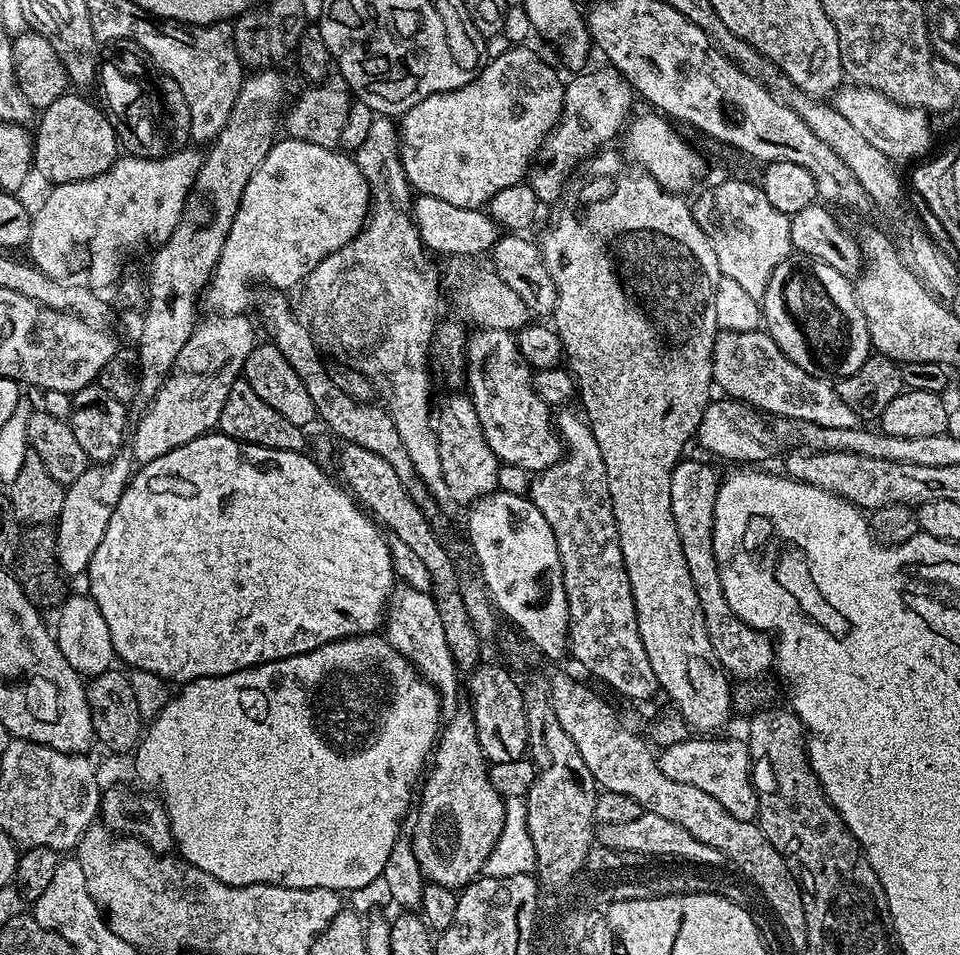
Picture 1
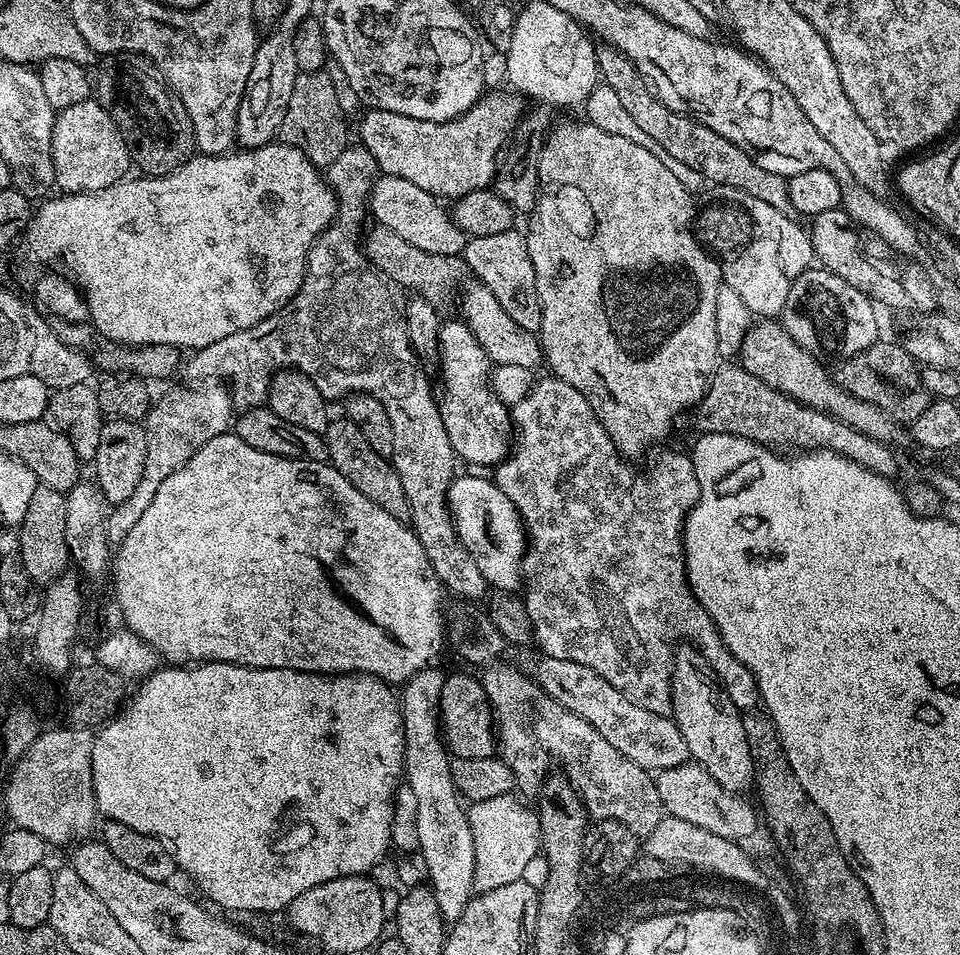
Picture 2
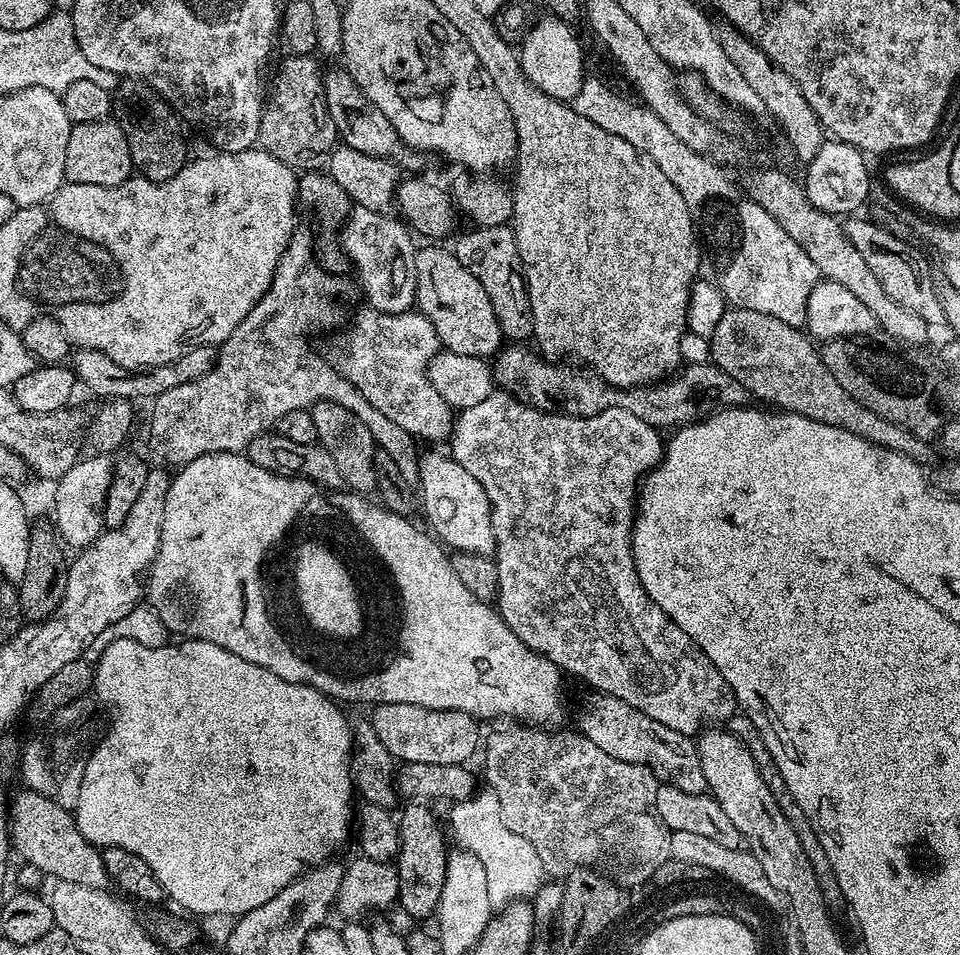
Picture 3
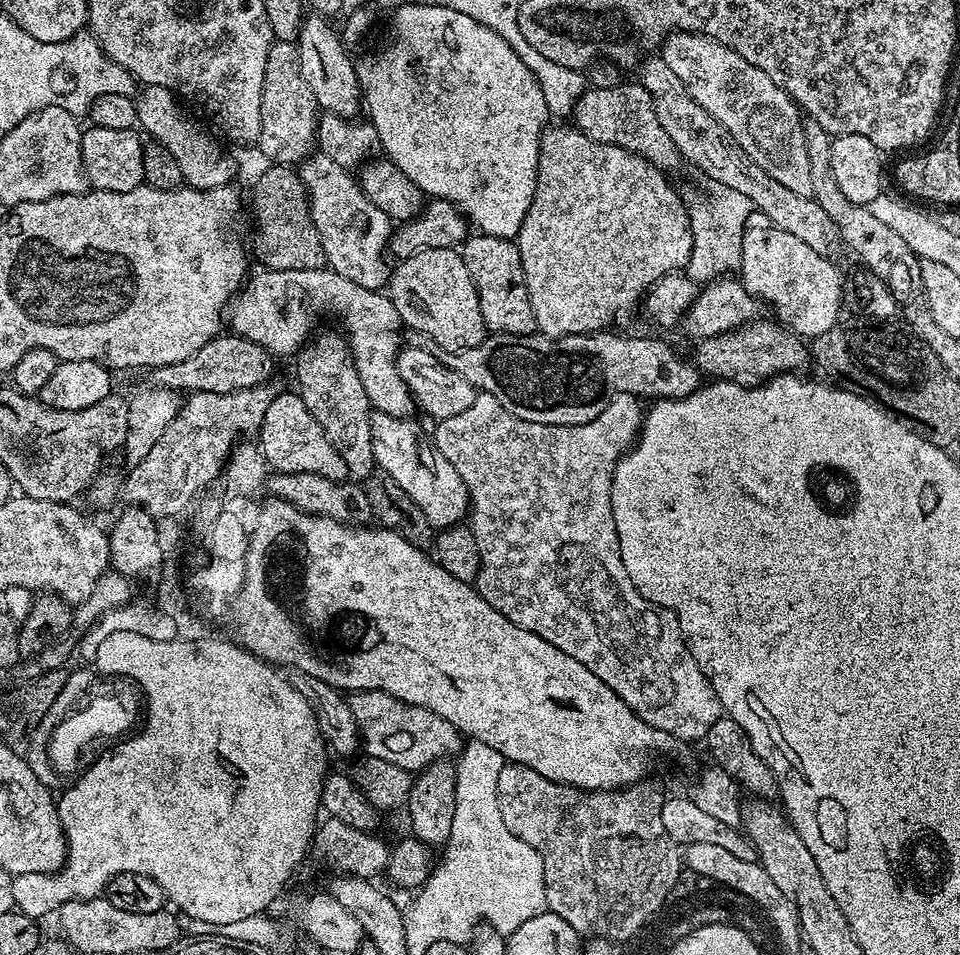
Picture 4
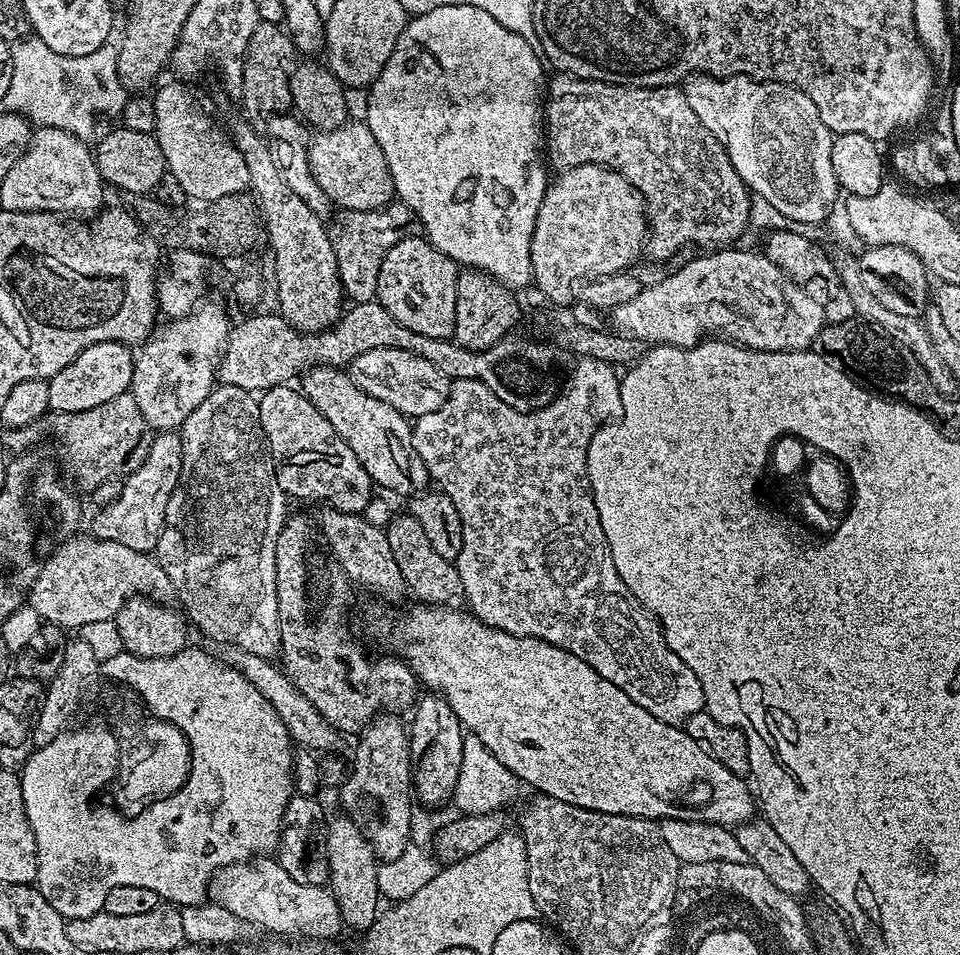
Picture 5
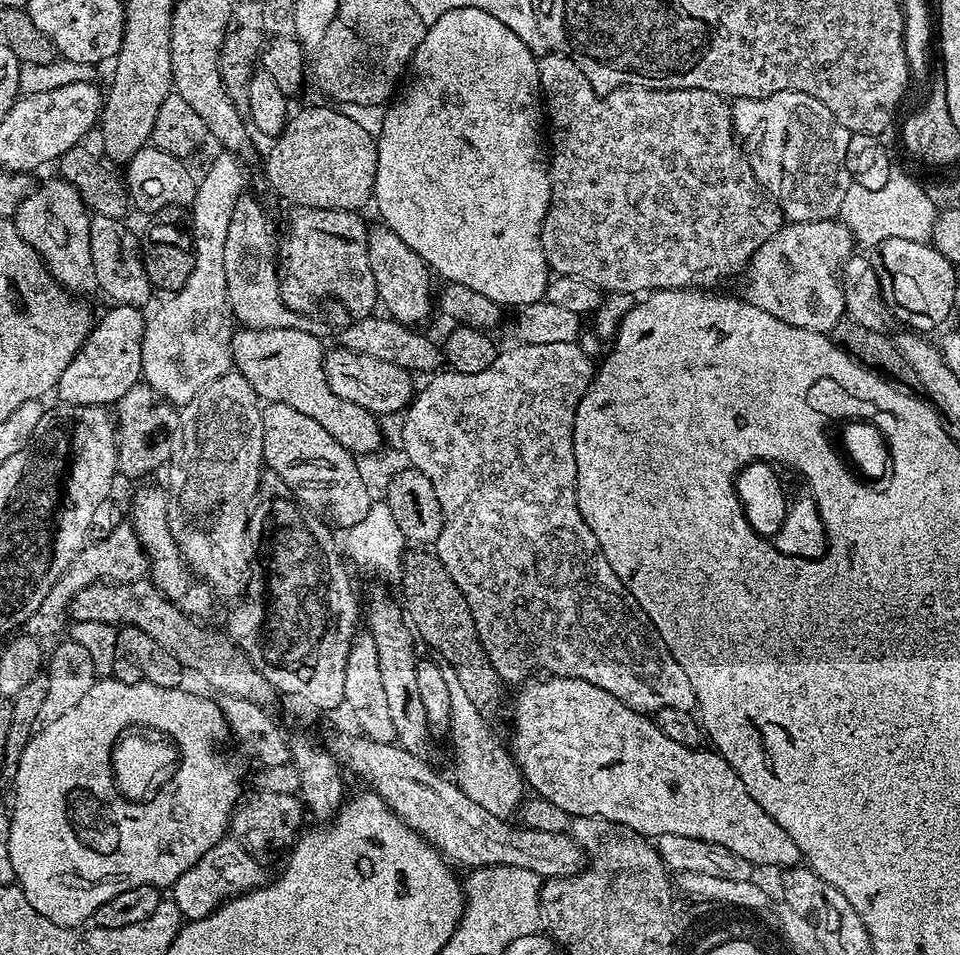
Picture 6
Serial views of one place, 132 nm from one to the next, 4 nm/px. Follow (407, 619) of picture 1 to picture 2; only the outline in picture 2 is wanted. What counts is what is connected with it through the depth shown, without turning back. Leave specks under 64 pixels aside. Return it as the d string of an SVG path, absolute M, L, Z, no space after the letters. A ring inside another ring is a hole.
M436 666L423 668L418 675L412 676L402 685L402 707L400 719L404 725L404 770L406 787L414 790L414 799L418 802L418 853L424 860L427 883L438 902L438 910L445 922L455 922L466 910L474 895L474 834L470 830L468 813L456 786L451 780L449 766L450 753L442 739L440 726L440 695L444 685L445 673Z

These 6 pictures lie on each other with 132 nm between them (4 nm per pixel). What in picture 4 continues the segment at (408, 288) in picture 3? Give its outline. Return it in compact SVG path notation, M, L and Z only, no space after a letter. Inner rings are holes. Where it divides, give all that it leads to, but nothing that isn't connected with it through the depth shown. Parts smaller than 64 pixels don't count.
M323 154L307 156L306 159L300 161L298 173L308 196L308 216L316 229L316 235L321 240L327 267L342 275L343 278L352 279L360 287L383 289L390 279L390 264L388 268L388 260L384 257L384 251L386 253L389 251L394 222L385 212L378 210L378 206L374 206L370 198L366 198L357 177L349 169L338 166L334 158Z

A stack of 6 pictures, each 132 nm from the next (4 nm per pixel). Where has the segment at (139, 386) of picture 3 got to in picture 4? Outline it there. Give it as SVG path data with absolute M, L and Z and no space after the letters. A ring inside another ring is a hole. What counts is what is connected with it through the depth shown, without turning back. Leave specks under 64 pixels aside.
M235 334L216 336L206 346L194 350L190 358L182 358L177 364L167 364L151 369L147 373L148 384L153 388L167 388L172 392L237 392L243 388L255 388L263 384L272 372L273 357L260 344Z

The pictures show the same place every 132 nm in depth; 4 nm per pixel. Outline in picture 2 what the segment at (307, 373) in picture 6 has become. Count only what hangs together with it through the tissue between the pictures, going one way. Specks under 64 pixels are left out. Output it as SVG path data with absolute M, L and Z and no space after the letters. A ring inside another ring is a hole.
M457 475L448 488L448 509L462 546L466 546L478 570L482 570L485 585L502 592L515 593L522 584L520 564L524 560L526 547L524 521L514 503L499 489L495 479Z

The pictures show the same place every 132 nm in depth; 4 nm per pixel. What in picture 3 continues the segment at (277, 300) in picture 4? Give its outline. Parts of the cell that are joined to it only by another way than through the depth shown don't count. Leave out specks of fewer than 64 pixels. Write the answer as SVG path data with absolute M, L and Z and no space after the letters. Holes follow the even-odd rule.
M371 306L364 308L355 316L346 334L346 354L336 364L340 375L413 439L447 441L456 416L427 378L427 366L442 348L434 324L418 310L394 315L382 314Z

